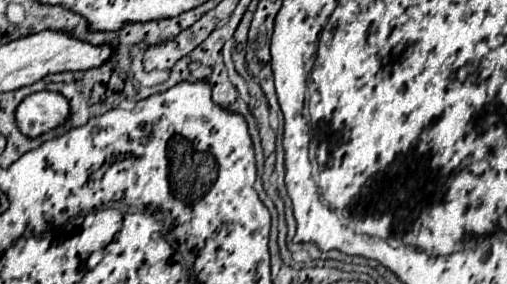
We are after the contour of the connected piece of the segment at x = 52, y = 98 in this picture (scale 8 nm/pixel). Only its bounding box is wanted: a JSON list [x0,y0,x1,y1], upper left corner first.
[16,91,70,137]

